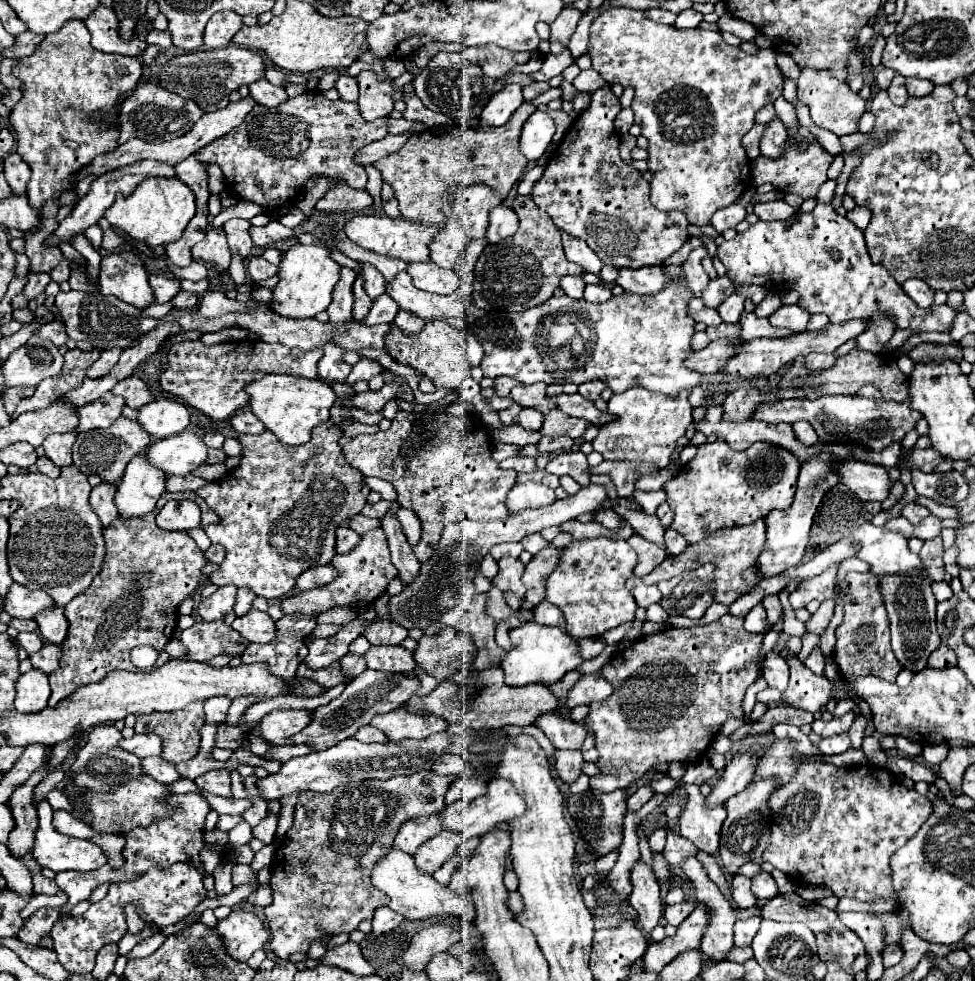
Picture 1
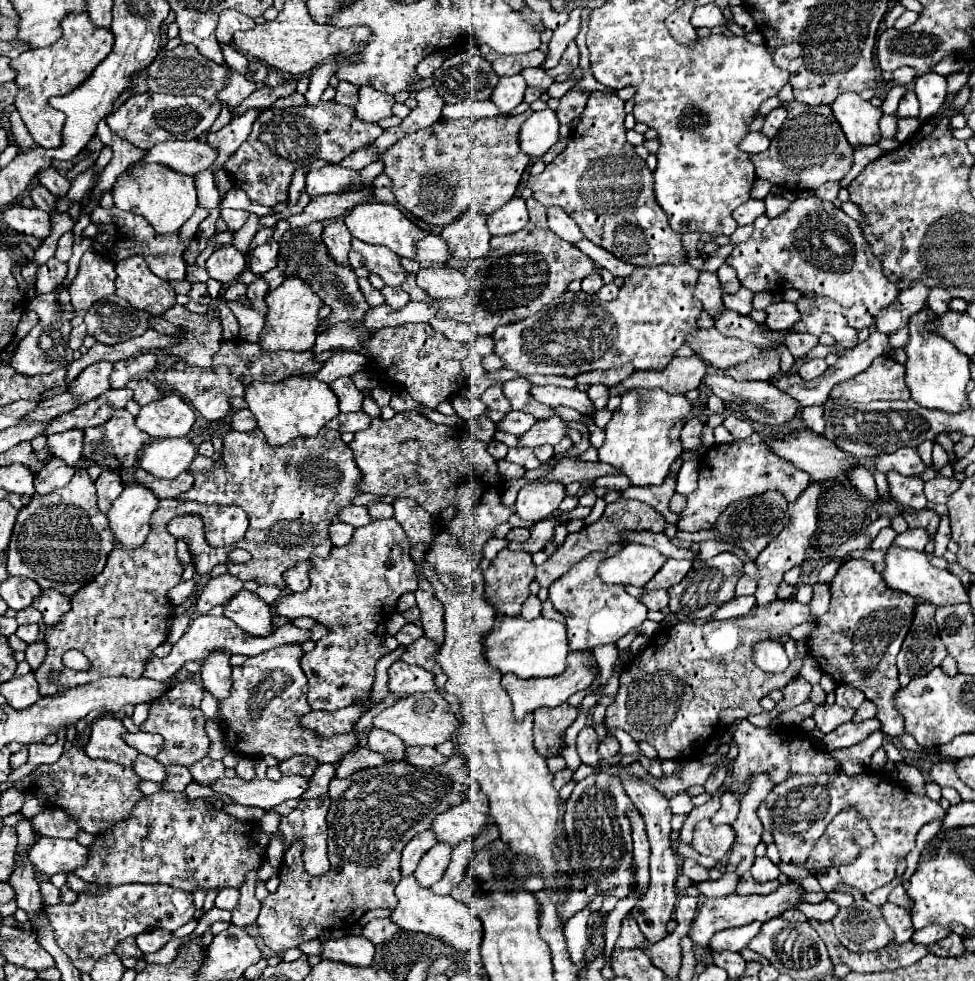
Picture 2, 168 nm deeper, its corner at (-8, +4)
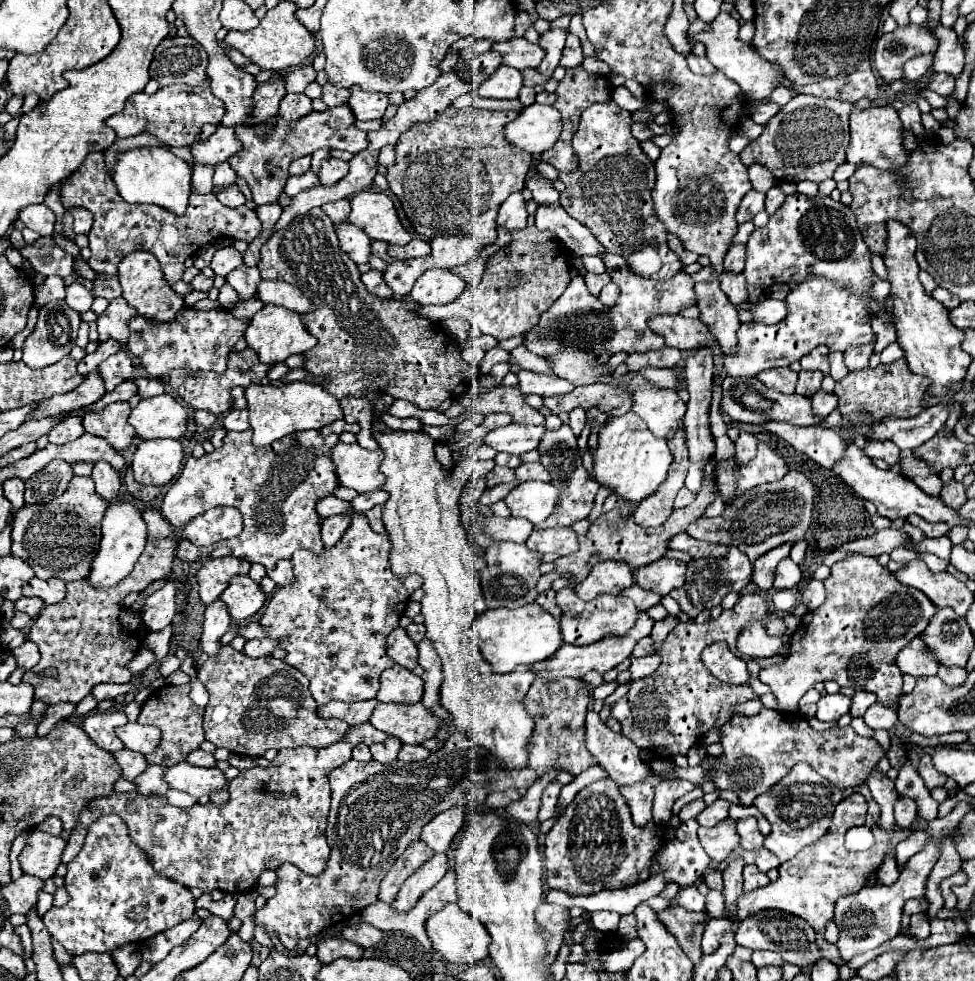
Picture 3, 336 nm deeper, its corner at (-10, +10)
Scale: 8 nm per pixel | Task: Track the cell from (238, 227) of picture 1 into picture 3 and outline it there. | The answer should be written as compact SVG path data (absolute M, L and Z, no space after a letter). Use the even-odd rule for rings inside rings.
M231 185L231 187L227 187L219 197L217 197L225 207L229 207L229 209L237 209L237 207L241 207L241 205L245 205L245 197L243 197L243 193L239 191L239 187L237 185Z

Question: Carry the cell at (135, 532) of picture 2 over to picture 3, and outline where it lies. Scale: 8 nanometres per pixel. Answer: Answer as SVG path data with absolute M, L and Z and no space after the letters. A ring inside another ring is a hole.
M119 501L107 507L101 533L103 533L103 539L99 545L99 553L95 557L95 563L91 565L91 575L87 579L95 587L111 587L119 583L123 577L127 577L135 561L141 557L145 543L147 543L147 525L137 505L133 505L131 501Z

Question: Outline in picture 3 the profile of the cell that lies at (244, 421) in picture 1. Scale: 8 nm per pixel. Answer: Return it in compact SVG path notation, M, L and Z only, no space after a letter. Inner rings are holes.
M241 409L241 411L229 411L225 417L223 417L223 425L227 431L243 431L243 429L249 429L249 411L247 409Z

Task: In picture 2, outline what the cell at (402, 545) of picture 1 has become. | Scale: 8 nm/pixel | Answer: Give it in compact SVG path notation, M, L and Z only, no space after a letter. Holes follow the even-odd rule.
M419 575L419 589L415 591L417 607L421 609L421 625L425 631L425 637L435 641L437 645L443 643L443 613L441 603L433 597L433 587L429 581L425 581Z

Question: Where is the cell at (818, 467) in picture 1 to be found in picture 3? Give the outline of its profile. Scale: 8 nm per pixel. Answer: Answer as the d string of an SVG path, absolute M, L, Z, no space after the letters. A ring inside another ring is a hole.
M783 543L783 545L779 545L779 547L763 553L763 555L755 561L755 565L753 565L753 581L757 583L759 589L763 589L763 591L769 591L769 589L771 589L775 569L777 569L777 565L779 565L781 559L789 557L791 547L793 547L793 543Z

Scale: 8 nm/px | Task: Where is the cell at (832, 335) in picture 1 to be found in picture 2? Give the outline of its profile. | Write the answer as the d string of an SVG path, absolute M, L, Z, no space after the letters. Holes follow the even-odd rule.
M713 327L695 329L693 333L687 335L685 345L695 355L699 355L709 365L713 365L715 369L721 369L721 371L727 367L733 367L737 363L743 363L761 351L755 345L749 345L747 341L739 341L735 337L723 337Z

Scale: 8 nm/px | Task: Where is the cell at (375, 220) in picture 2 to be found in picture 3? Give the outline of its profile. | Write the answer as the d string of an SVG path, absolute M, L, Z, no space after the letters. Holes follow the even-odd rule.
M361 191L351 197L349 223L363 229L371 239L389 245L405 245L413 235L401 225L393 201L379 191Z

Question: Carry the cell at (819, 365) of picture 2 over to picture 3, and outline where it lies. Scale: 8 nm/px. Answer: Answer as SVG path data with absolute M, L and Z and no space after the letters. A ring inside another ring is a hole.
M801 371L795 393L805 395L805 397L811 397L815 391L819 391L821 379L823 379L823 373L821 371Z

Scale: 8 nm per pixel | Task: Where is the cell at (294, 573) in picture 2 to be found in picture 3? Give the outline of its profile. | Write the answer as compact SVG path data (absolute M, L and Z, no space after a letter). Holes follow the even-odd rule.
M283 559L273 571L269 571L267 573L279 587L281 585L291 585L291 583L295 583L295 573L293 573L293 565L291 565L291 561L287 561L287 559Z

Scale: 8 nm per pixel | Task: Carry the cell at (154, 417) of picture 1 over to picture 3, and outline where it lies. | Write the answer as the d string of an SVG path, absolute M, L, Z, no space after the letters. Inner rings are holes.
M163 393L151 399L141 399L131 411L129 423L143 439L179 439L187 429L187 409L175 397Z

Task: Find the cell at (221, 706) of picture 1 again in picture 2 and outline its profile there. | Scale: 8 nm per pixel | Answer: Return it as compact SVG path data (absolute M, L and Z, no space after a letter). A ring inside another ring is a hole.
M211 653L201 661L203 687L217 699L229 697L231 689L231 665L229 653Z

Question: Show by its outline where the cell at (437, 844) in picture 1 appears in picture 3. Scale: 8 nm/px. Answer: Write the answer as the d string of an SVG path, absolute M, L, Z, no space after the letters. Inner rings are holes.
M435 853L427 863L423 863L401 887L393 907L397 911L409 911L415 901L431 887L435 885L447 871L447 865L449 865L449 859L447 859L447 853Z

